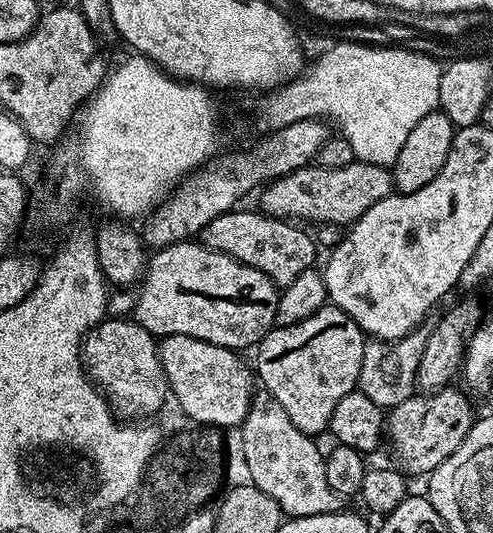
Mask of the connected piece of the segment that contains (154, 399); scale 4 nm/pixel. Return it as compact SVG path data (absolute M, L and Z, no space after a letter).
M105 318L88 329L82 345L82 363L88 379L103 392L108 407L125 421L150 418L164 403L169 403L170 389L162 370L157 337L135 319Z

